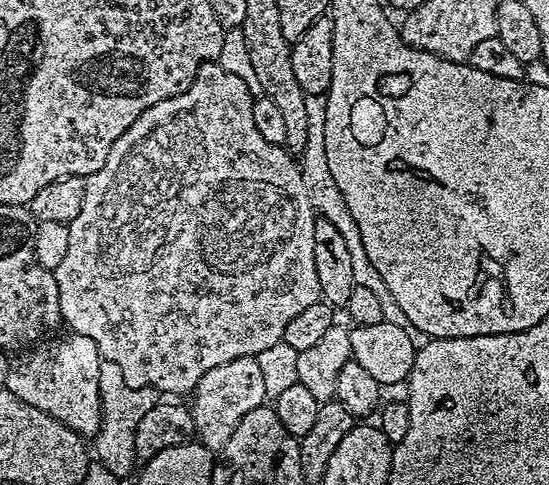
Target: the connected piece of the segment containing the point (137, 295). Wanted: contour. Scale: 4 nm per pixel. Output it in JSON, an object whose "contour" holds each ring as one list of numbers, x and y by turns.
{"contour":[[217,62,202,64,197,70,195,80,189,86,189,90,185,90,176,96,170,96,165,102,157,102,157,106,145,110,145,114,141,114,137,118,137,122,133,122,133,126,129,126,129,130,125,130,125,134,121,134,121,138,117,138,117,142,113,142,113,150,109,150,109,158,105,158,105,166,101,166,101,170,97,170,92,176,86,177,85,203,81,205,81,214,77,214,77,218,73,218,73,222,67,225,69,230,69,250,66,252,61,266,53,269,57,290,61,298,63,324,70,331,81,334,85,338,93,338,100,357,106,363,117,366,117,370,121,370,121,378,125,378,125,382,129,386,134,388,153,388,160,394,166,394,166,392,186,392,186,394,191,394,194,392,195,387,198,386,203,374,208,373,215,366,224,365,225,362,232,362,242,356,257,357,263,350,268,350,275,343,282,341,285,326,289,326,289,322,292,318,297,318,297,314,301,314,301,310,306,310,307,307,320,303,321,293,317,282,317,266,313,263,313,242,315,241,317,215,314,209,311,208,310,196,303,181,303,172,297,163,296,157,288,152,284,145,274,145,272,142,267,142,264,135,257,130,256,123,253,122,253,104,253,88,241,78,223,69]]}

